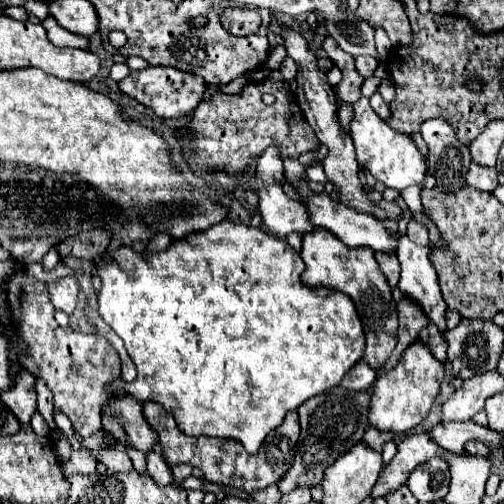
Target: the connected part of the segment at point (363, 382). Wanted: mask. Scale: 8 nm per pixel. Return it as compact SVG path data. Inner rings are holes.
M360 360L350 368L350 372L346 372L342 386L346 386L348 390L364 390L374 382L374 378L376 378L376 372L364 360Z

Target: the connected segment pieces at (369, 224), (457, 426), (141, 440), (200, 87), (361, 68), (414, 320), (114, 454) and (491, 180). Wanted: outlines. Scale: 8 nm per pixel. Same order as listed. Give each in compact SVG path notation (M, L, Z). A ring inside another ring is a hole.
M300 182L300 184L296 186L296 190L300 192L300 196L306 198L304 204L306 204L306 208L310 210L312 222L314 222L318 228L330 230L330 232L332 232L338 240L342 240L348 248L370 248L370 250L374 250L374 252L394 254L396 248L398 248L398 240L400 240L400 236L406 232L408 221L412 218L412 214L406 203L403 198L399 196L395 201L403 210L403 216L398 221L398 234L392 236L392 234L384 228L384 224L382 224L378 218L374 218L374 216L370 216L370 214L362 214L362 212L356 212L356 210L350 210L348 206L342 206L340 202L334 202L328 194L314 194L314 192L310 192L310 188L308 188L304 182Z
M462 420L462 422L438 422L432 430L428 430L428 436L434 444L442 446L444 450L450 450L454 454L464 452L464 444L468 440L480 440L486 446L494 450L498 442L502 442L500 434L494 434L490 428L482 428L474 424L472 420Z
M120 394L114 400L114 406L106 408L102 424L106 430L110 430L110 434L116 436L120 444L132 446L146 456L158 442L158 434L142 416L142 404L128 394Z
M148 66L146 70L132 70L124 80L120 80L120 90L140 104L152 108L160 118L180 118L188 116L198 102L204 98L204 78L196 74L188 74L176 68L164 66Z
M362 56L362 58L356 58L356 70L364 76L364 78L370 78L374 74L378 66L378 60L372 58L372 56Z
M402 298L398 302L398 318L400 318L398 344L396 344L392 356L378 368L378 374L384 374L384 372L392 370L396 366L396 362L400 360L402 352L418 338L420 330L428 324L428 318L422 314L422 310L418 310L418 306L414 306L412 302L406 302L406 298Z
M98 448L98 450L92 450L98 458L100 458L100 462L102 464L106 464L106 468L108 470L112 470L112 472L130 472L130 468L132 468L132 462L130 462L130 458L128 458L128 454L124 454L124 452L118 452L118 450L106 450L106 448Z
M472 162L470 170L468 170L468 178L466 184L478 190L488 190L492 192L498 186L498 178L496 178L496 170L494 168L484 168Z

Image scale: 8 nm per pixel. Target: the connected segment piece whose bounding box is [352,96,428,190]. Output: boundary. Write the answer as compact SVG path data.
M360 98L354 104L354 122L352 122L352 136L354 136L354 146L356 146L356 156L358 164L366 166L372 176L380 182L384 182L388 188L404 190L414 184L422 184L428 172L426 158L420 154L418 146L408 134L392 130L386 122L378 118L378 114L372 110L368 104L368 98Z

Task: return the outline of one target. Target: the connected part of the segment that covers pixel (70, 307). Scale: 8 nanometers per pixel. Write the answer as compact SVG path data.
M66 276L60 278L56 282L46 284L48 288L48 298L54 306L54 310L62 310L66 314L72 314L76 308L76 300L78 300L78 280L74 276Z

